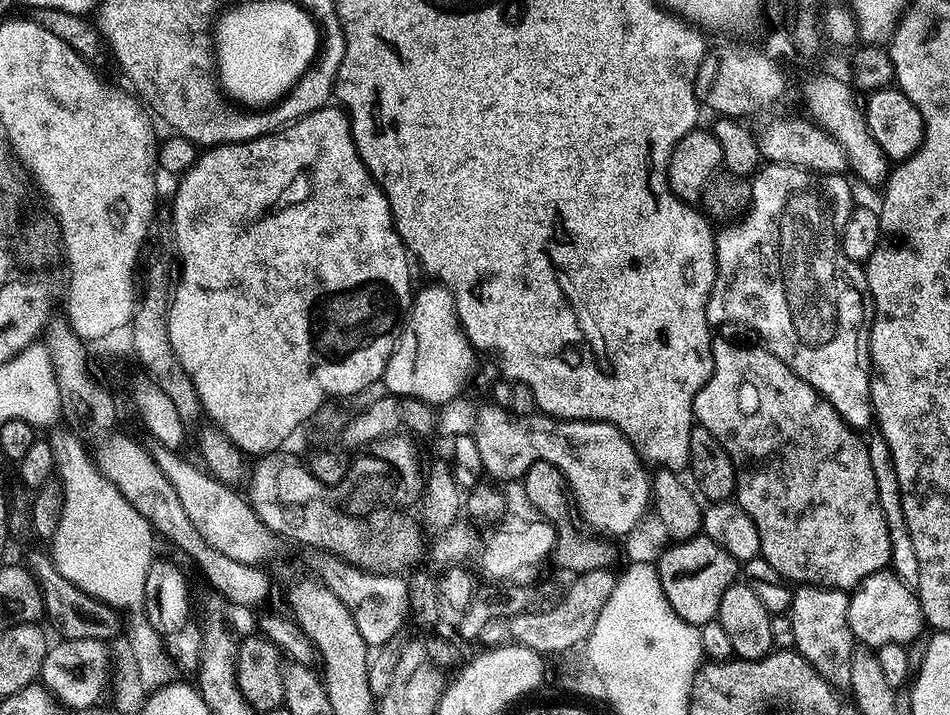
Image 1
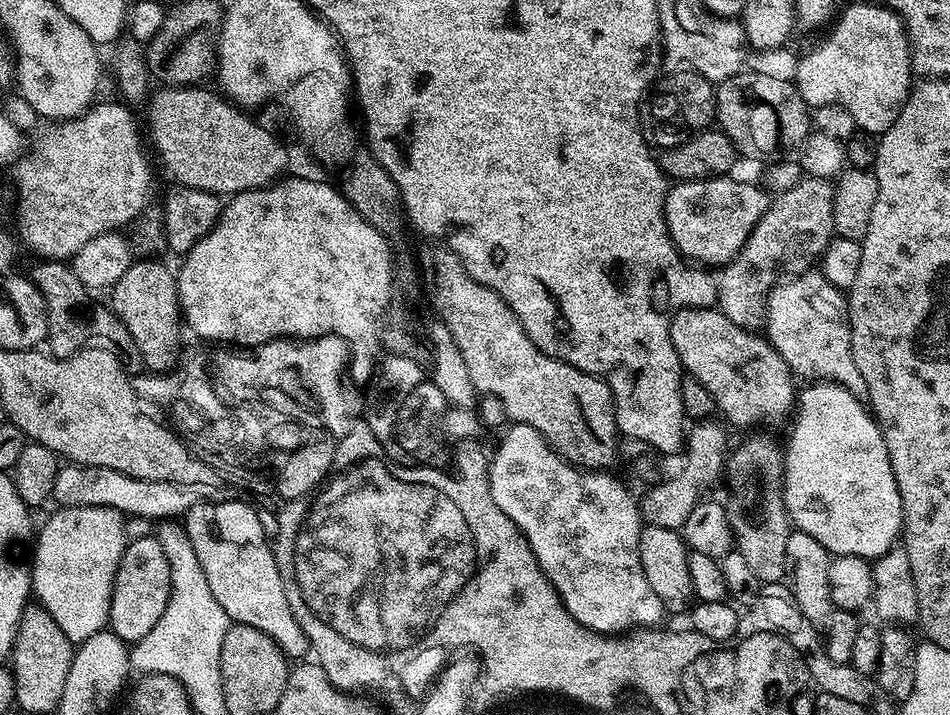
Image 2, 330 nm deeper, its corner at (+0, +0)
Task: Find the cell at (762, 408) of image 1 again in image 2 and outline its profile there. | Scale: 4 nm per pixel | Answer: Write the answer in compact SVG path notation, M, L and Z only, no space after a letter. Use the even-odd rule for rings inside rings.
M715 307L682 308L673 315L670 326L670 338L681 369L710 390L710 398L714 398L719 415L724 415L736 428L764 428L767 424L780 424L787 416L789 419L798 400L797 385L792 385L794 373L788 369L774 346L763 335L756 334L742 325L735 325Z

